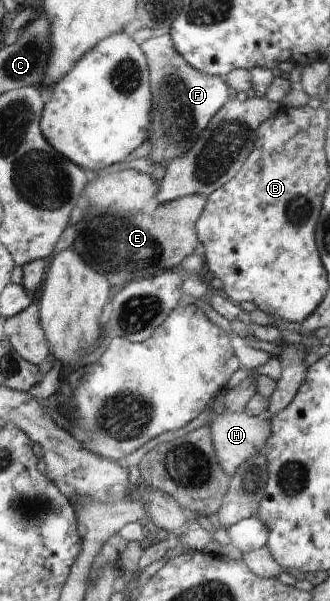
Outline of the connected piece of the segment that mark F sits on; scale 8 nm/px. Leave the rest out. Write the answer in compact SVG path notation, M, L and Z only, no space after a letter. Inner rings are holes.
M158 35L140 45L150 67L150 91L152 91L152 123L150 123L150 143L152 161L160 165L170 165L176 155L182 153L178 147L166 145L192 145L202 129L216 117L218 110L229 101L228 87L220 76L213 76L194 68L174 47L171 37ZM156 101L156 113L154 113Z

